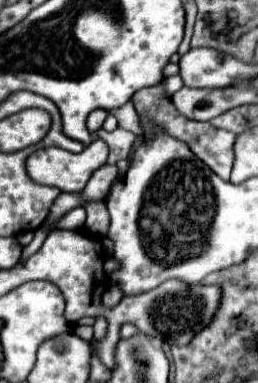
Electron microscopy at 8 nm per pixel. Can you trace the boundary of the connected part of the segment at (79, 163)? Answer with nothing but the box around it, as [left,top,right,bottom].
[27,139,109,193]

